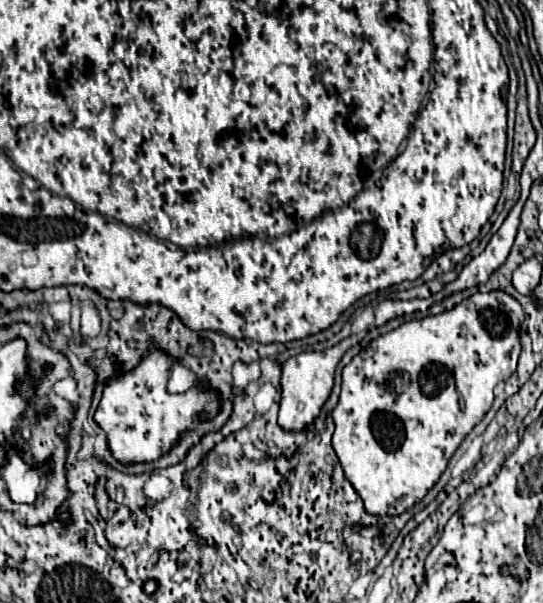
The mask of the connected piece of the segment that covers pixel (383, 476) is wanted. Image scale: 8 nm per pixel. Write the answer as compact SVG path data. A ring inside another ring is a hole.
M505 291L475 293L449 311L407 321L379 335L343 367L341 395L333 409L333 449L345 477L361 495L371 515L399 515L421 501L437 483L465 435L491 409L495 385L515 371L521 351L521 323L523 309L519 301ZM397 375L407 375L409 383L399 387Z

